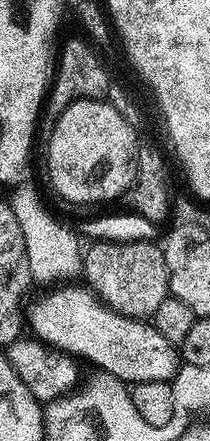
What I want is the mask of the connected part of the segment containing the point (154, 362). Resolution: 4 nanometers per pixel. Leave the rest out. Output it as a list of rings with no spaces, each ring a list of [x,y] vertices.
[[[62,286],[57,290],[52,290],[49,296],[44,296],[36,305],[31,305],[27,313],[26,320],[30,325],[31,335],[35,339],[42,340],[46,344],[59,349],[61,352],[68,353],[73,358],[85,356],[96,365],[101,371],[108,373],[109,376],[117,376],[125,384],[131,386],[138,382],[171,382],[175,380],[177,372],[182,367],[182,361],[177,345],[162,338],[158,334],[156,325],[148,320],[135,320],[129,316],[123,316],[107,308],[100,302],[100,297],[87,287],[72,288],[76,286]]]

